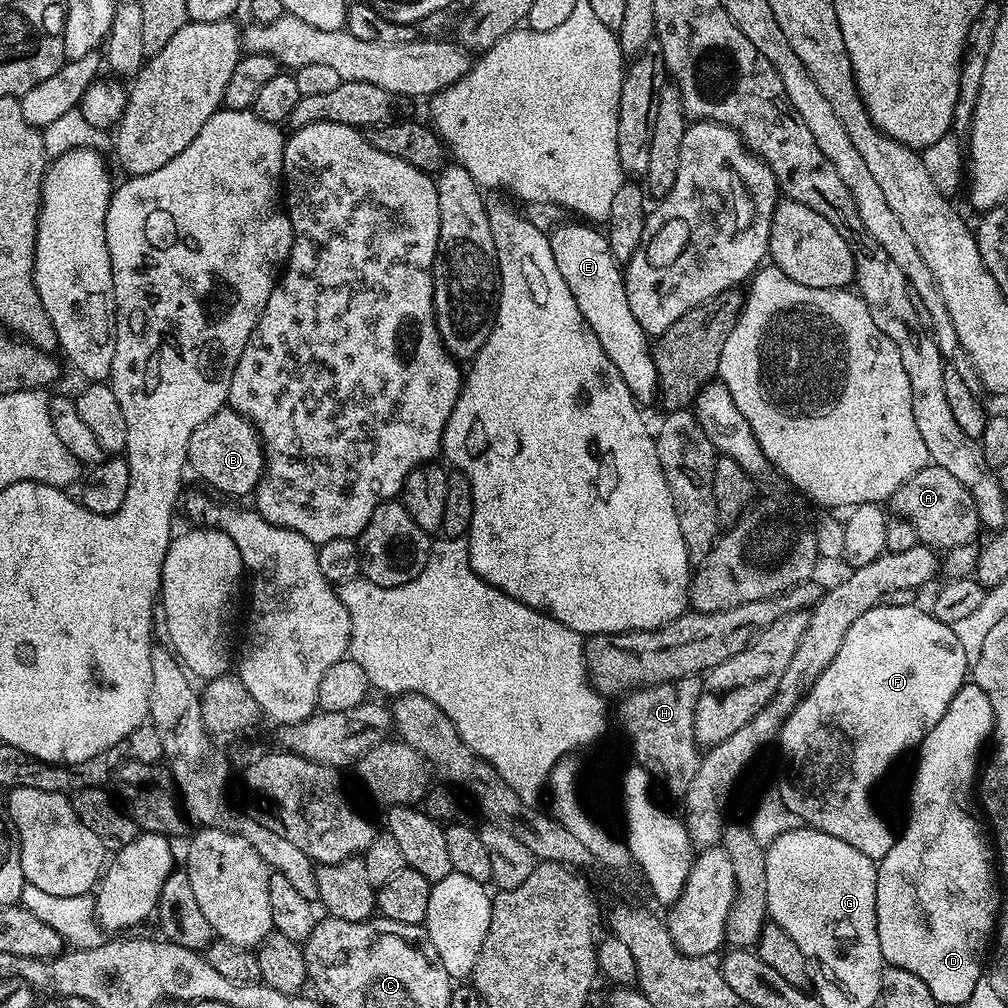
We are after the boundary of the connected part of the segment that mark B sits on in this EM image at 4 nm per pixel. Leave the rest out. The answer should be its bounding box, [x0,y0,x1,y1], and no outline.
[187,406,264,497]

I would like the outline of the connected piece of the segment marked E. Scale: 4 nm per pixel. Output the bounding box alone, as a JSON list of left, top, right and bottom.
[548,222,660,404]

